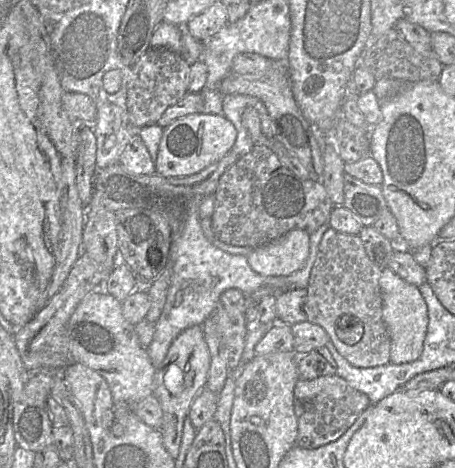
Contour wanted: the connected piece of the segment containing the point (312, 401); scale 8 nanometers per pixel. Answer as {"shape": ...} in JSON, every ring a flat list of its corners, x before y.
{"shape":[[319,375,313,380,299,378,294,387,297,418,296,446,314,449,337,440,370,405,366,394,352,388,338,375]]}

